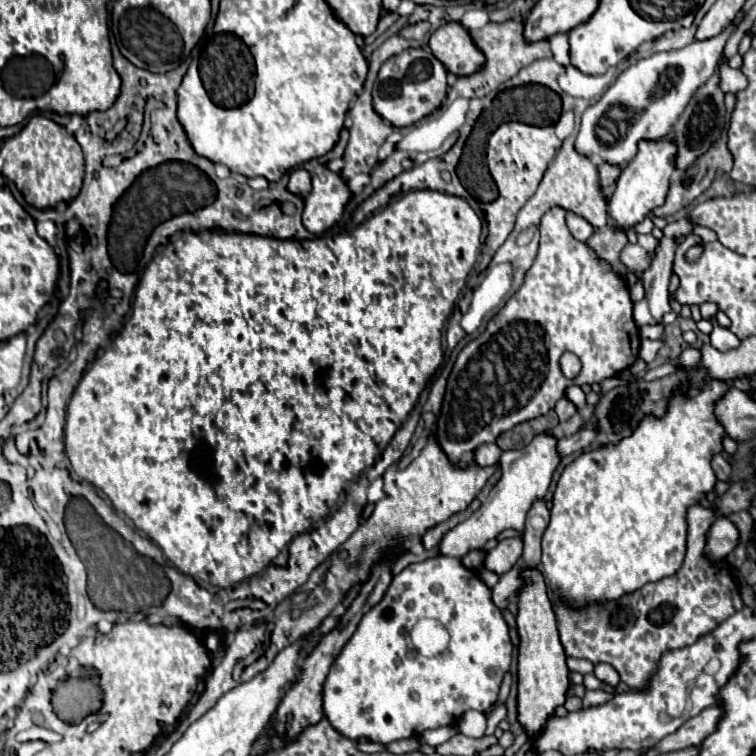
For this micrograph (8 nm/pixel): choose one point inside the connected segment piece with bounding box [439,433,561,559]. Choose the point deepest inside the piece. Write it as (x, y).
(527, 472)

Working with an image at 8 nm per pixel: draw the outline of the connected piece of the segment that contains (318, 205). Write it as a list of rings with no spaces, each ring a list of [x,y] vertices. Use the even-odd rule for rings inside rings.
[[[321,169],[313,173],[313,189],[305,199],[303,225],[307,231],[319,235],[331,229],[343,219],[345,205],[351,199],[351,189],[347,181],[331,169]]]

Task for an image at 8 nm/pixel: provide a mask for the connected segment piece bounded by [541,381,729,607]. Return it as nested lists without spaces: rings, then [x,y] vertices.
[[[707,381],[707,385],[703,385],[703,389],[699,389],[699,393],[695,397],[691,397],[687,383],[683,383],[671,395],[671,401],[667,403],[667,413],[663,417],[643,417],[643,421],[639,421],[639,425],[633,429],[631,437],[625,437],[623,441],[619,441],[615,445],[603,445],[595,451],[587,451],[563,469],[563,473],[557,481],[557,487],[555,487],[555,495],[553,495],[551,521],[549,521],[549,527],[543,533],[543,543],[541,543],[543,545],[541,565],[543,565],[545,577],[547,577],[545,581],[553,591],[553,597],[559,597],[559,599],[565,599],[565,601],[569,601],[577,607],[583,607],[591,601],[619,599],[623,593],[637,591],[645,583],[659,581],[663,577],[675,575],[681,569],[685,549],[687,549],[687,509],[691,505],[697,505],[707,493],[711,493],[715,489],[715,483],[717,483],[715,471],[711,467],[711,459],[713,459],[713,455],[723,453],[723,437],[727,433],[725,433],[723,425],[719,425],[719,419],[715,417],[715,401],[719,401],[719,397],[723,397],[723,393],[727,393],[727,389],[729,389],[729,385],[725,381]]]

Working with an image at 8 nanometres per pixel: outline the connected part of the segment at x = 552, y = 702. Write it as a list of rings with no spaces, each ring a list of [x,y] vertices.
[[[523,571],[525,585],[519,593],[519,721],[529,731],[537,735],[545,721],[553,715],[553,709],[565,703],[565,693],[569,689],[569,669],[565,663],[565,651],[559,641],[555,613],[551,599],[547,595],[547,585],[539,571]]]

